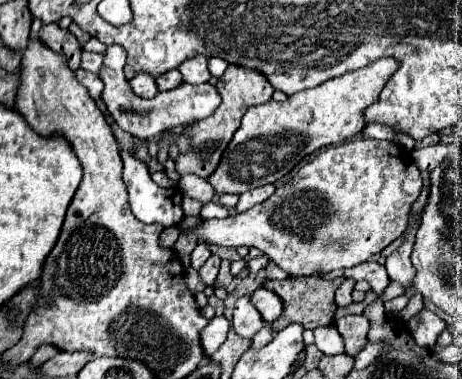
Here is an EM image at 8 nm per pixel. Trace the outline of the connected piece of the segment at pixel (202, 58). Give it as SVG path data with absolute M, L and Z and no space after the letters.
M196 55L192 59L188 59L184 65L178 67L178 71L182 73L186 83L208 83L212 79L210 71L208 71L208 57L206 55Z

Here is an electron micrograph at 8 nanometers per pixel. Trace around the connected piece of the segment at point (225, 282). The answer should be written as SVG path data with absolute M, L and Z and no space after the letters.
M222 261L222 267L220 267L214 287L228 287L232 283L232 279L234 279L234 275L230 273L230 261Z

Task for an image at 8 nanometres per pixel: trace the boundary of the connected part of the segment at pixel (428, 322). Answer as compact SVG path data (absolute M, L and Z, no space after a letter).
M426 309L420 311L420 317L422 317L422 323L420 323L420 327L416 329L414 343L416 343L418 347L432 349L432 347L436 345L438 335L446 329L446 323L444 323L436 313L426 311Z

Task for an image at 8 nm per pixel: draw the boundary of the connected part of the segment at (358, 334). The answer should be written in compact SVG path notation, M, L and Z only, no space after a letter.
M348 315L336 321L336 329L344 339L346 355L358 355L362 347L366 345L366 333L370 329L370 321L364 319L364 315Z

